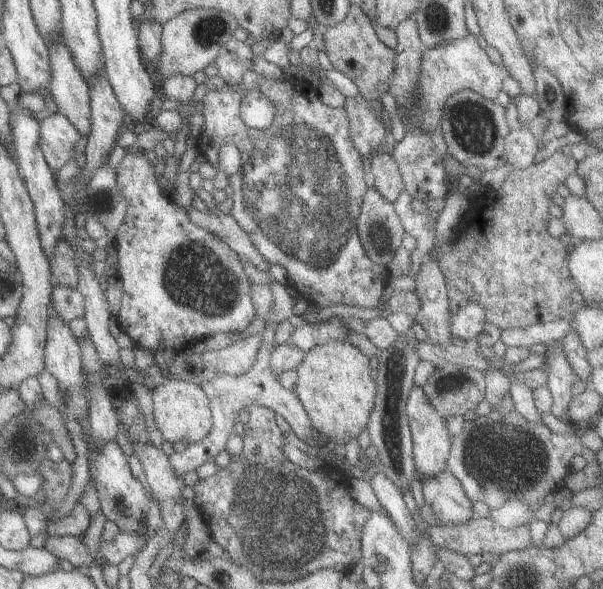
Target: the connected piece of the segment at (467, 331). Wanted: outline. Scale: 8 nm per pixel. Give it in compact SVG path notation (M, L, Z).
M469 302L454 306L449 328L453 337L467 341L479 336L485 330L486 322L485 309L480 304Z

